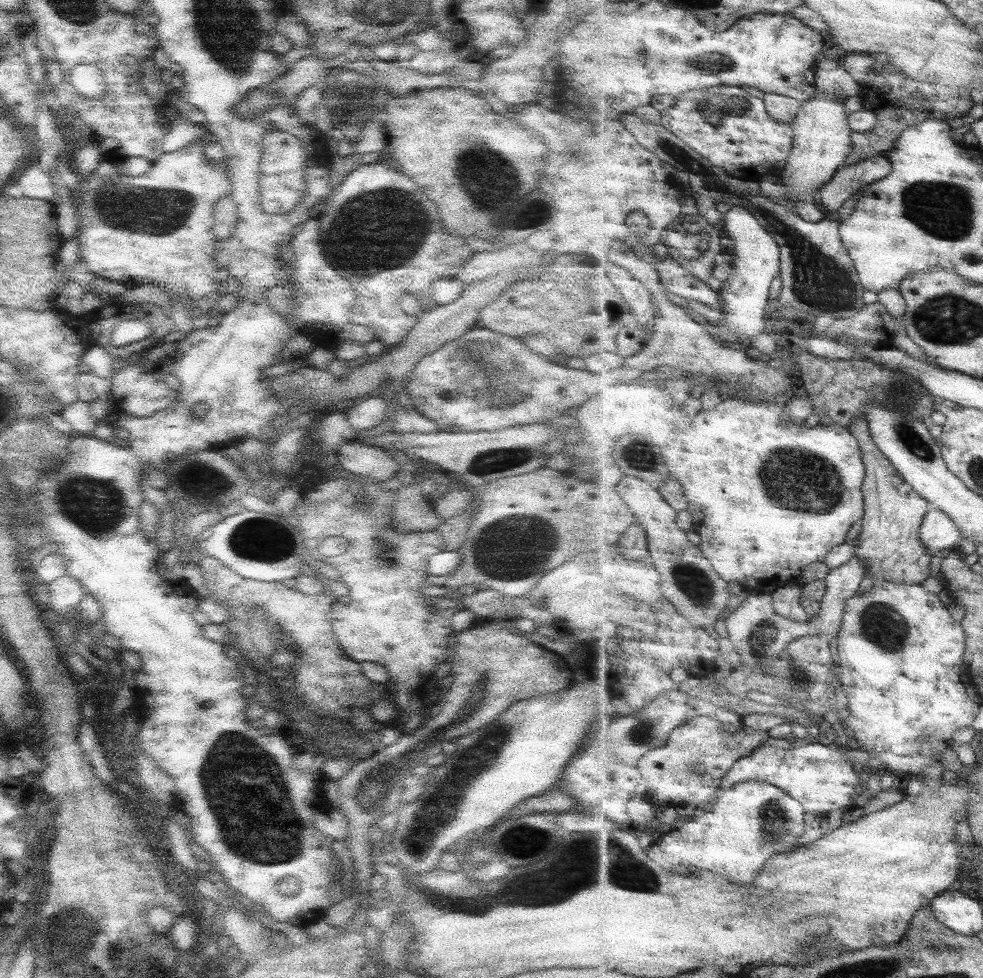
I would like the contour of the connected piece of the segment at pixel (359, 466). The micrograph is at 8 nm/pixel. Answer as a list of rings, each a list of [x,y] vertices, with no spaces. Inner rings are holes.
[[[356,439],[343,445],[341,461],[343,469],[350,470],[356,478],[367,476],[377,482],[390,480],[402,466],[388,451],[380,449],[380,446],[370,446]]]

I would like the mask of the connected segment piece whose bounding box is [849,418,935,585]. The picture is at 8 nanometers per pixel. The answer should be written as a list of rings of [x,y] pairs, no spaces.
[[[858,418],[849,427],[859,438],[864,450],[867,477],[863,486],[865,492],[864,530],[859,537],[856,556],[867,564],[867,572],[873,576],[872,584],[923,584],[932,577],[932,563],[935,557],[923,543],[922,528],[931,509],[931,502],[908,484],[896,466],[876,445],[870,424]]]

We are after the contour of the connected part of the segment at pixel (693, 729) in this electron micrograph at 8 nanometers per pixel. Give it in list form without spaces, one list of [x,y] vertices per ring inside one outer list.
[[[697,716],[688,724],[678,727],[666,746],[647,752],[640,759],[640,770],[648,780],[648,796],[652,798],[652,804],[656,804],[658,808],[674,804],[701,809],[701,806],[712,802],[723,789],[724,778],[727,778],[736,763],[752,756],[772,738],[769,731],[756,732],[746,725],[742,725],[737,733],[729,733],[724,728],[723,722],[717,718]]]

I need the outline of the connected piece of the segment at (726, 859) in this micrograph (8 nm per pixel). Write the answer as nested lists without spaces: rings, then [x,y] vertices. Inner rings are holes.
[[[760,780],[739,782],[721,794],[710,812],[702,813],[699,818],[687,822],[682,828],[672,830],[664,838],[653,842],[654,848],[650,852],[647,851],[647,854],[650,854],[650,858],[654,858],[654,862],[658,865],[672,872],[676,872],[674,868],[682,864],[696,866],[700,870],[724,874],[726,878],[732,878],[732,882],[740,882],[738,886],[752,886],[754,878],[760,874],[758,870],[762,870],[770,858],[801,847],[798,838],[808,829],[807,813],[803,802],[796,800],[778,785]]]

